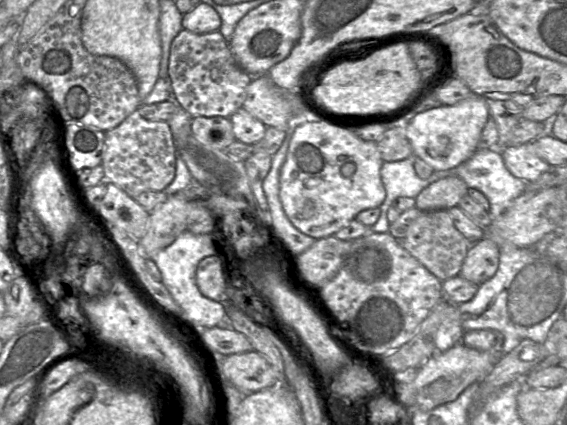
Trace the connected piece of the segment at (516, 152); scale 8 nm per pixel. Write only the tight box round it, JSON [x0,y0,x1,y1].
[501,142,550,184]

